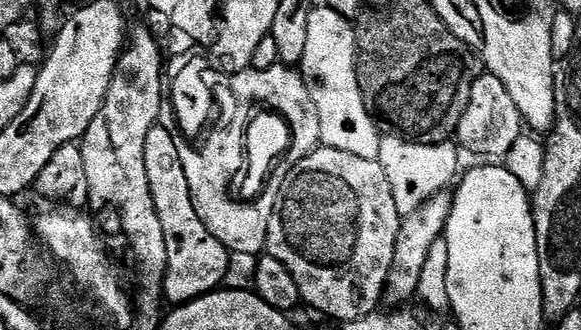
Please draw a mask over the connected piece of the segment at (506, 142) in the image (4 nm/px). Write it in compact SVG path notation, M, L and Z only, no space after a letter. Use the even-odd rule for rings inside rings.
M479 73L472 84L472 96L468 96L468 104L458 122L456 142L463 151L471 150L474 154L487 154L487 159L498 160L506 155L524 132L524 123L520 108L516 108L516 100L508 96L508 88L504 88L495 74Z

